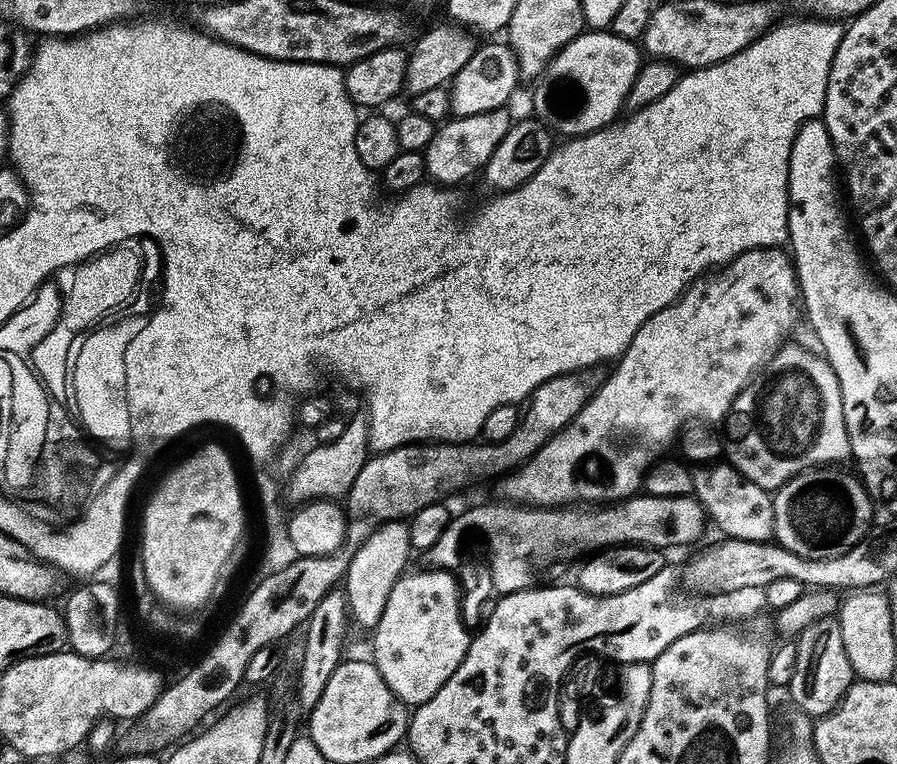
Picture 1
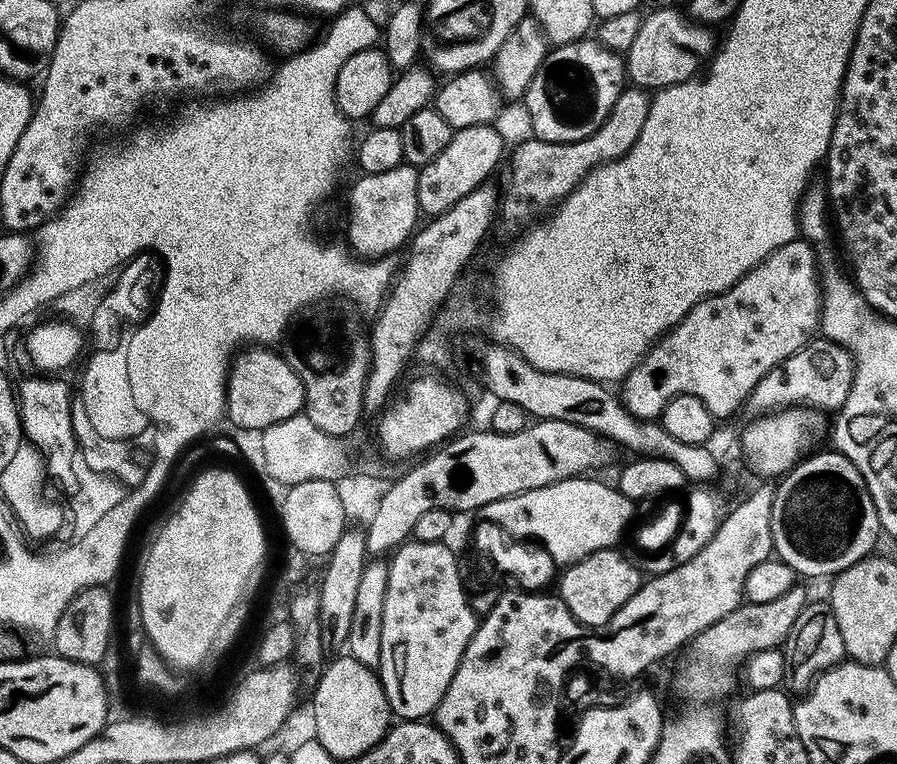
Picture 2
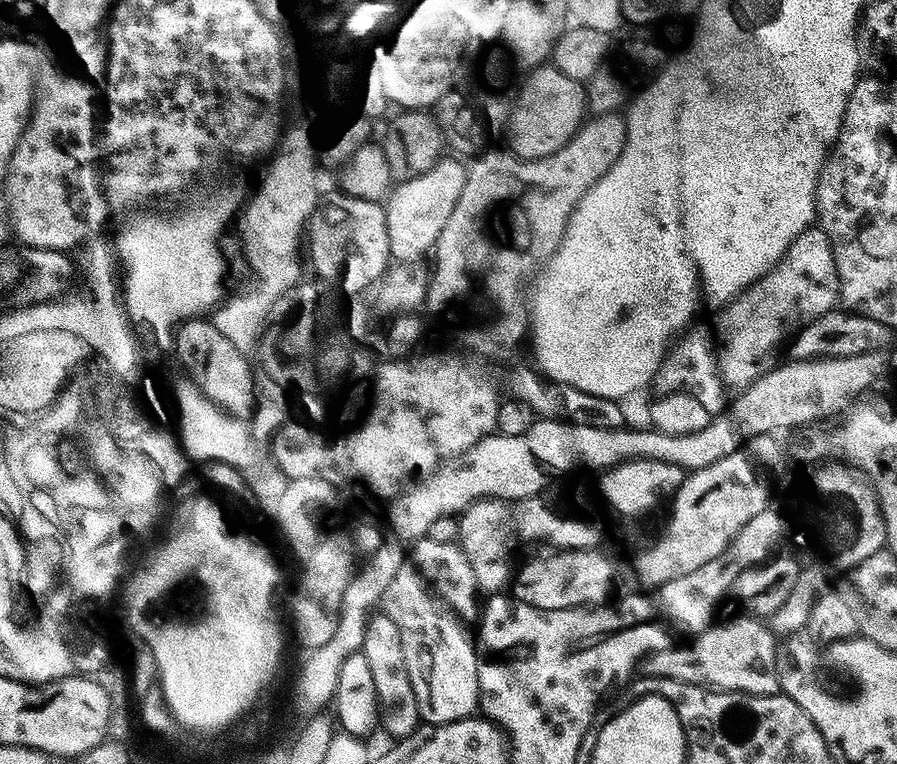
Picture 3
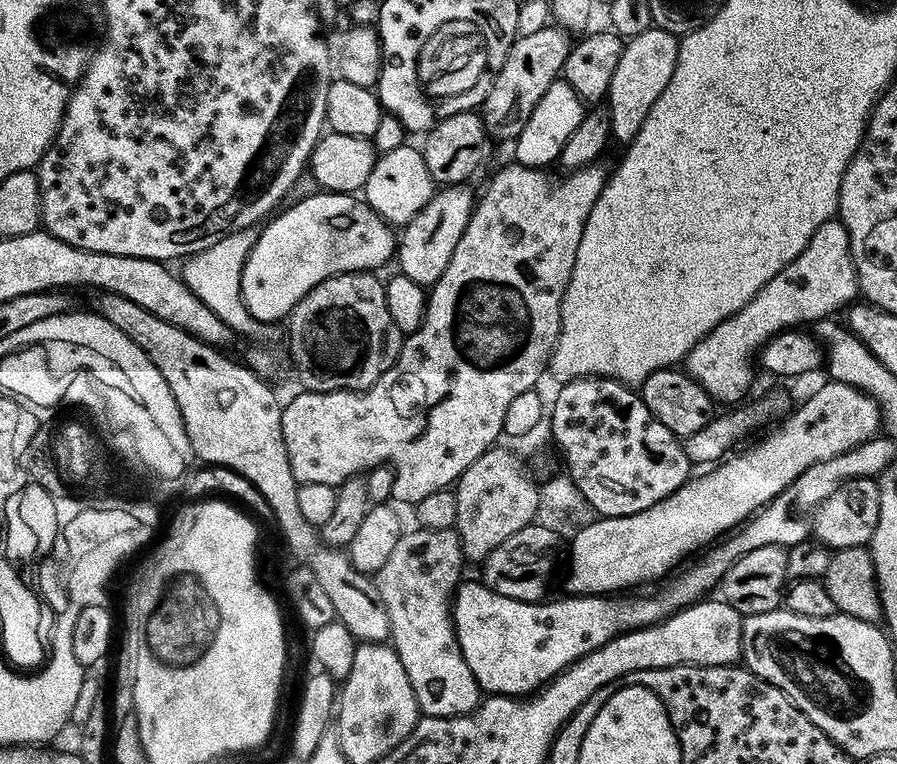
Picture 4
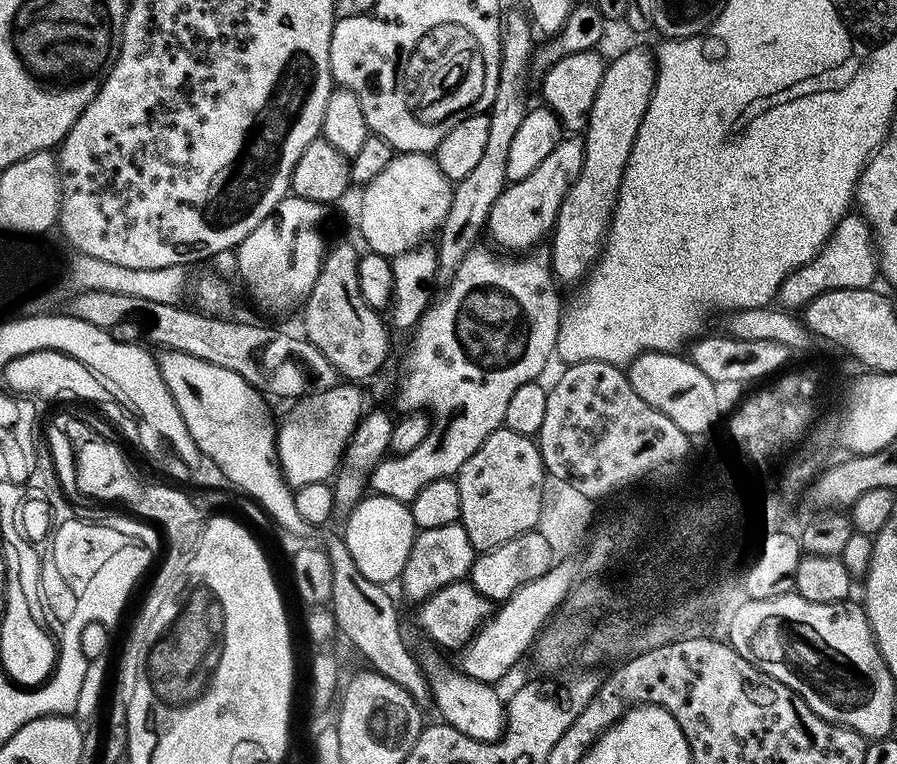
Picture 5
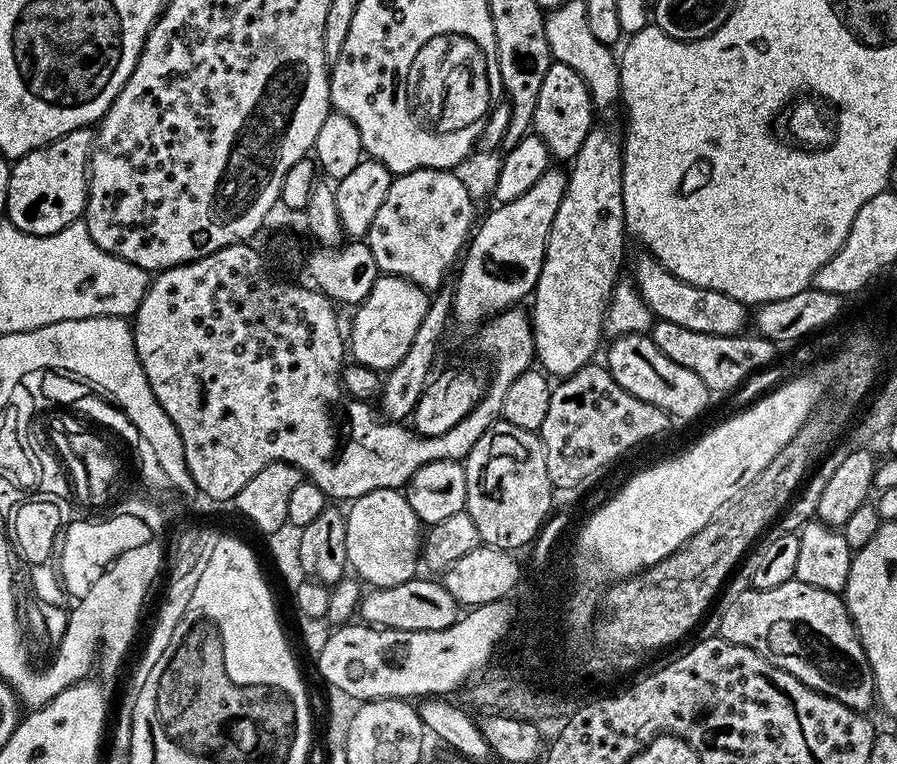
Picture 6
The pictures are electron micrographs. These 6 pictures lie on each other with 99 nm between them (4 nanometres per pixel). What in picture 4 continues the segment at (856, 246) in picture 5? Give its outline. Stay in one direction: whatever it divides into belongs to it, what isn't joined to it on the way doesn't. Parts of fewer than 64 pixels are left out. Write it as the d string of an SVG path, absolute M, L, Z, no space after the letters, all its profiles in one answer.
M833 218L831 220L827 220L825 224L822 226L818 226L818 230L815 234L810 238L810 242L806 247L804 247L798 255L792 259L791 262L782 269L780 273L777 274L774 278L770 278L770 282L766 282L766 286L760 289L760 293L755 296L755 298L746 305L743 310L740 312L736 312L732 316L728 316L721 322L716 325L712 331L706 333L704 337L700 339L700 341L693 346L692 349L687 354L686 357L686 372L688 376L690 376L696 383L700 384L701 387L708 392L708 395L712 397L713 401L719 402L720 400L724 404L728 404L731 400L736 400L740 395L743 394L744 391L747 390L748 387L752 384L752 364L754 368L754 357L759 353L760 349L764 347L765 344L768 343L769 340L772 339L773 336L778 332L783 332L785 330L791 329L792 327L798 326L802 320L806 320L806 322L813 322L816 320L822 320L826 317L829 317L832 313L830 313L836 306L840 305L842 302L848 300L847 302L852 302L857 299L858 296L858 285L856 283L856 273L852 266L852 251L850 250L850 238L848 237L848 228L839 218Z

